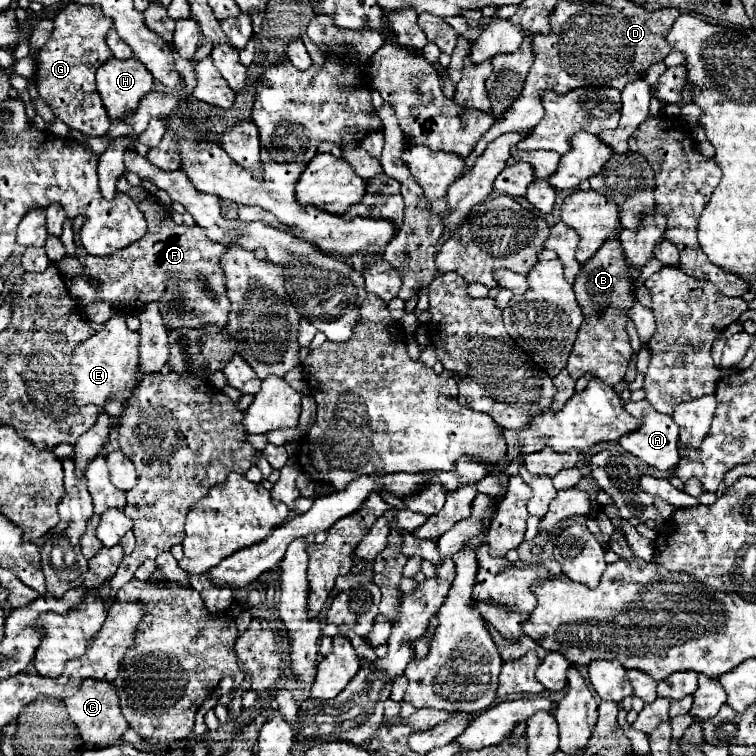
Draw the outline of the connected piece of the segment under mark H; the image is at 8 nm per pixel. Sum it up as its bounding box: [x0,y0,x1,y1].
[96,58,152,118]

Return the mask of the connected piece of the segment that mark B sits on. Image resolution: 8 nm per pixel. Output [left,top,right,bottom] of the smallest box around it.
[566,236,632,386]

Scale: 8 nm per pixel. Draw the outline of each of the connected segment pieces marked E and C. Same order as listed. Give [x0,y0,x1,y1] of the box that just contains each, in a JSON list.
[[72,314,140,424],[64,680,130,746]]

